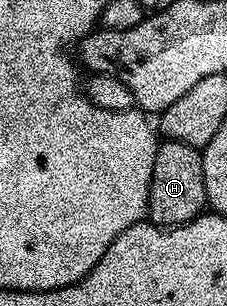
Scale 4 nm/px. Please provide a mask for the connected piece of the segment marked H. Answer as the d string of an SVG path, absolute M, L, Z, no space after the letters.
M163 140L156 151L148 199L148 217L155 225L173 227L202 216L207 208L201 152L188 143Z

